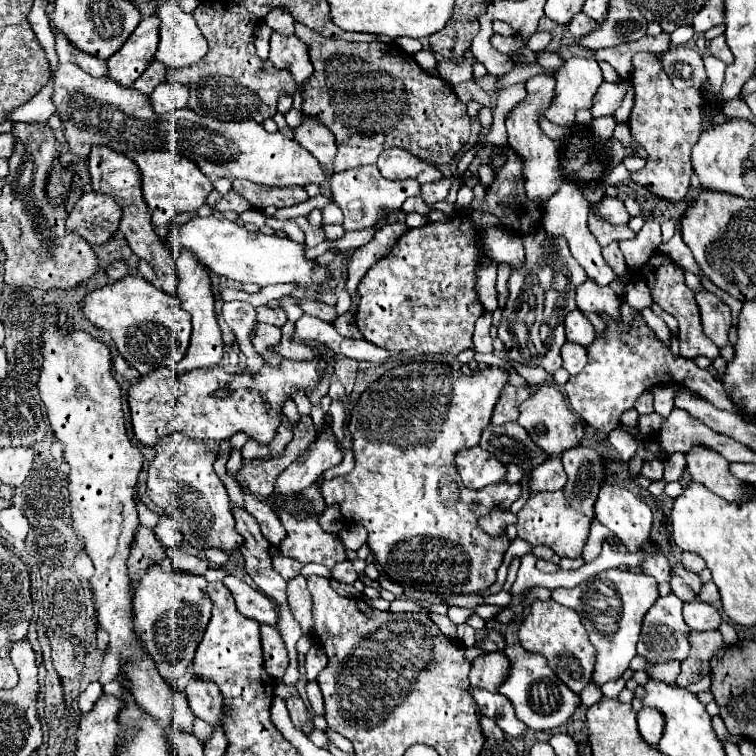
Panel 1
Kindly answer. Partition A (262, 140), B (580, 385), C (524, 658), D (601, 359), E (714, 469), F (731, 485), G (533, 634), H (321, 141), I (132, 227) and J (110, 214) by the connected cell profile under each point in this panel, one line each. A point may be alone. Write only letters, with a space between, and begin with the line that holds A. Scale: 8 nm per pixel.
A
B D
C
E F
G
H
I
J

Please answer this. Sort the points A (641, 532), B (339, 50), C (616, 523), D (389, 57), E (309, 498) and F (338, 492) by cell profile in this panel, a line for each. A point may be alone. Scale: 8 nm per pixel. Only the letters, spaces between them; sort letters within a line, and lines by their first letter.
A C
B D
E
F

